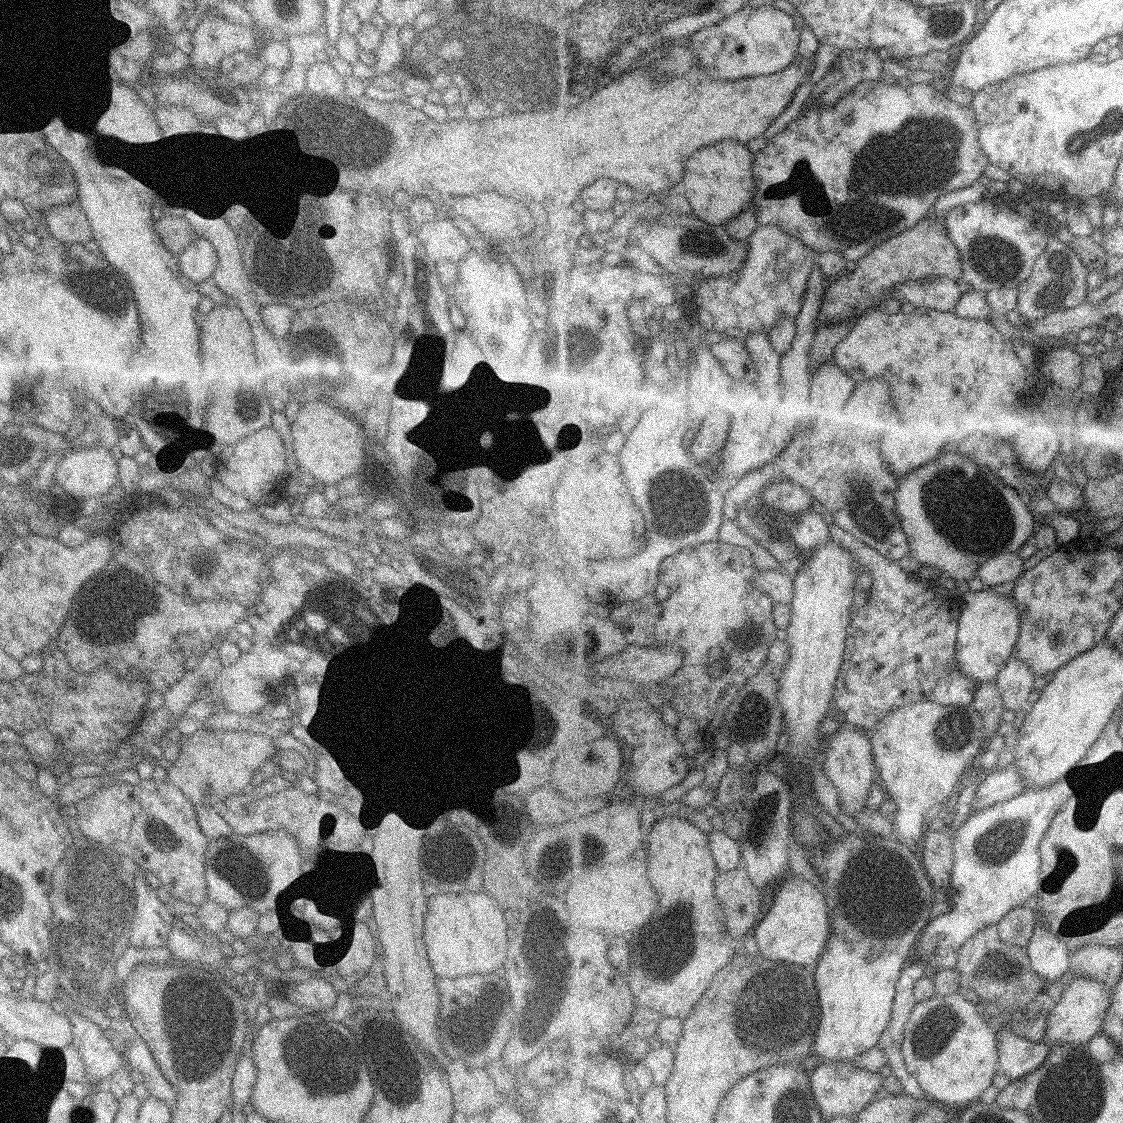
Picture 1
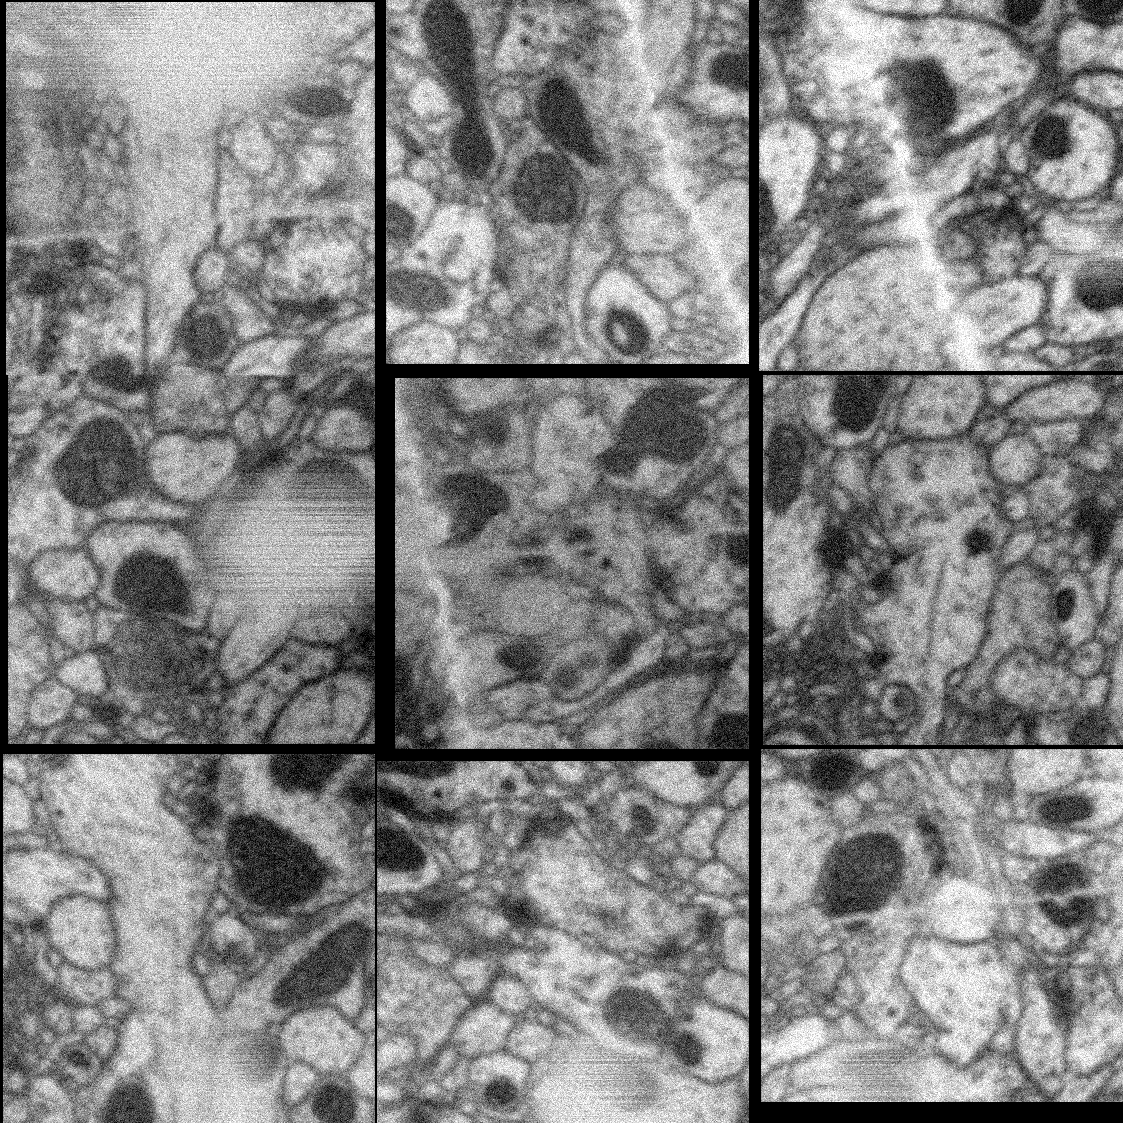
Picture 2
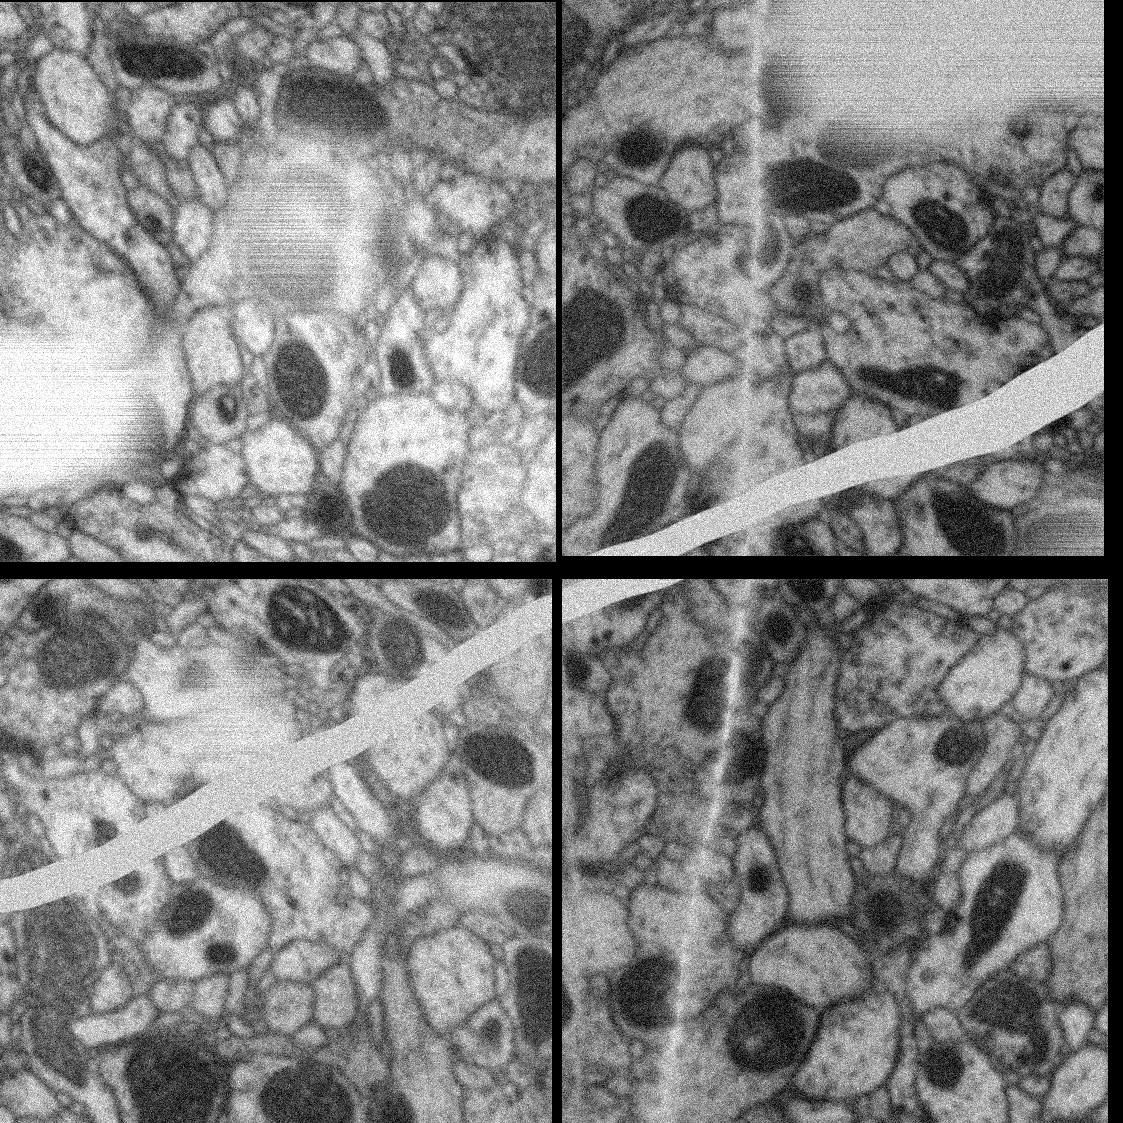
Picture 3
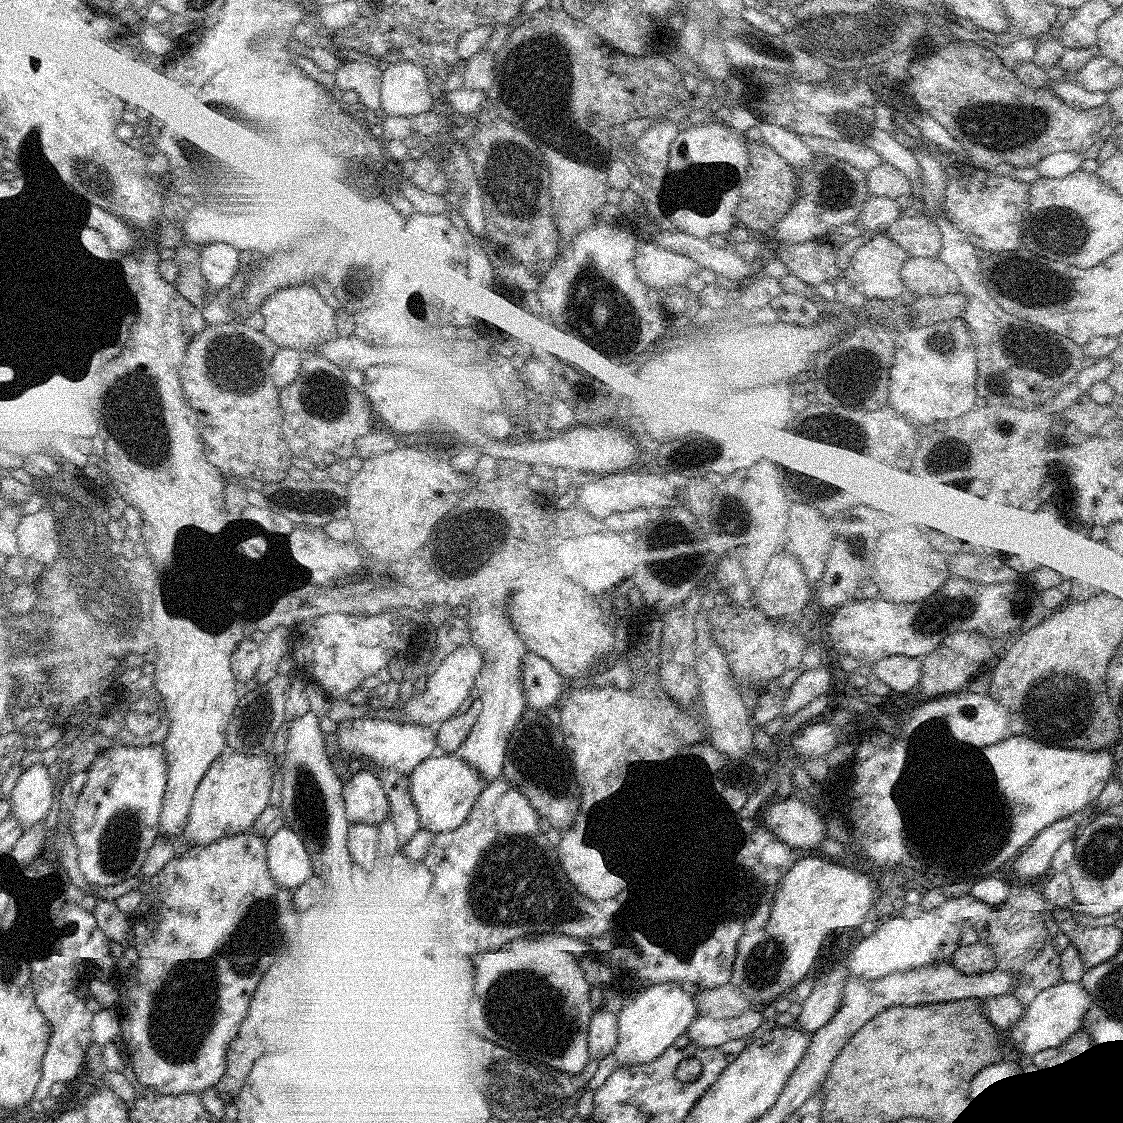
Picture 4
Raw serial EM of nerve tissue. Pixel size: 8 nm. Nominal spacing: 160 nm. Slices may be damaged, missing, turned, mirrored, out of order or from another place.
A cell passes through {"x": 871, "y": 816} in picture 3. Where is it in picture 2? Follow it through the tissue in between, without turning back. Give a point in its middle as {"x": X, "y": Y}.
{"x": 344, "y": 429}

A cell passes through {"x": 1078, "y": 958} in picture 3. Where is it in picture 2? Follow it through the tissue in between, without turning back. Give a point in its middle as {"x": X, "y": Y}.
{"x": 887, "y": 312}

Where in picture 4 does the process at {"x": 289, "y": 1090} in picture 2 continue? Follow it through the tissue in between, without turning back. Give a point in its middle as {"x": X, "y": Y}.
{"x": 287, "y": 362}

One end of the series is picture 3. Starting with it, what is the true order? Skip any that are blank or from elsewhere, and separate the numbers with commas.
3, 1, 4, 2

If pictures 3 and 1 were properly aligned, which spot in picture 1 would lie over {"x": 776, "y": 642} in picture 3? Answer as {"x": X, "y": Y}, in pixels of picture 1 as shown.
{"x": 780, "y": 625}

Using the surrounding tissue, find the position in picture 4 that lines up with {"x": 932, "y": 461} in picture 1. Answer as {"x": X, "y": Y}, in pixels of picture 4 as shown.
{"x": 486, "y": 978}

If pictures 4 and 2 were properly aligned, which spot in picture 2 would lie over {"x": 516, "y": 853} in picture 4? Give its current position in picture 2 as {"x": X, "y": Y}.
{"x": 118, "y": 447}

